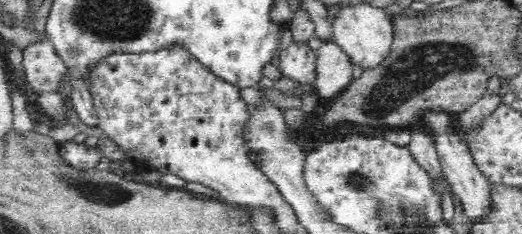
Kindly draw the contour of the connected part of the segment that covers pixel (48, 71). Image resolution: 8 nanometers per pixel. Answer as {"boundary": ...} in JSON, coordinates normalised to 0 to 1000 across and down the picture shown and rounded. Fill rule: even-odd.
{"boundary":[[[90,167],[57,188],[42,218],[46,325],[65,389],[73,402],[111,389],[128,291]]]}

